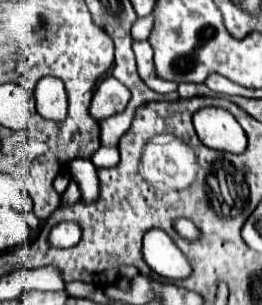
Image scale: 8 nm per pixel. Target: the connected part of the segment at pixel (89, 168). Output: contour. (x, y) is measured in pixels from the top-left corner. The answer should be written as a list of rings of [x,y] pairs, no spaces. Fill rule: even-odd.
[[[76,158],[70,162],[70,174],[78,182],[84,200],[94,200],[98,196],[98,176],[96,166],[86,158]]]

